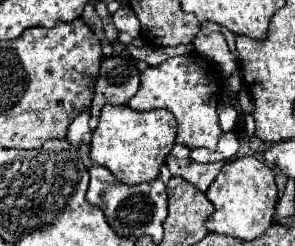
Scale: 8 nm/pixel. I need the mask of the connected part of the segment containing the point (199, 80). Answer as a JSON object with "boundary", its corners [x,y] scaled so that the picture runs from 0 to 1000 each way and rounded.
{"boundary":[[[641,215],[620,232],[580,232],[532,272],[498,272],[492,289],[478,289],[478,354],[431,427],[458,451],[512,451],[512,443],[580,451],[600,484],[600,581],[641,606],[668,598],[729,606],[749,557],[749,516],[736,492],[736,419],[749,386],[756,386],[749,289],[681,224]]]}

